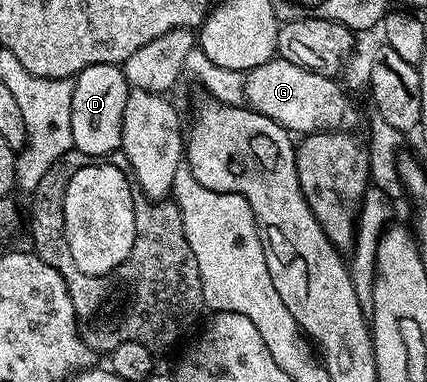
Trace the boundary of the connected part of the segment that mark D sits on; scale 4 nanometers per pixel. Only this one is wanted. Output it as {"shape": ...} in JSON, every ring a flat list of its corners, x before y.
{"shape":[[114,63,89,65,74,76,73,82,75,88,71,98,71,124,74,148,89,155,101,155,120,150,121,121,129,90,122,66]]}

